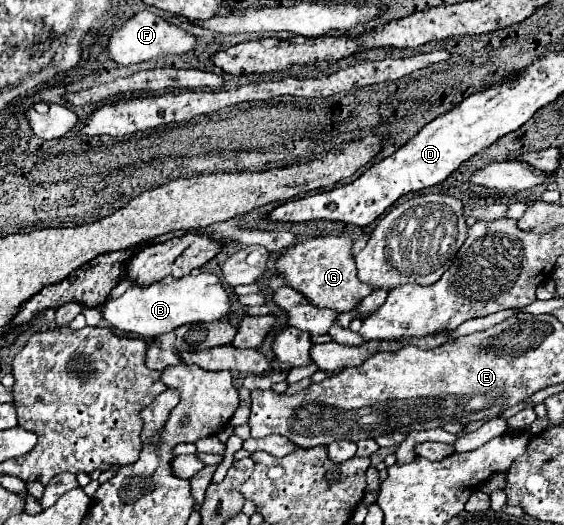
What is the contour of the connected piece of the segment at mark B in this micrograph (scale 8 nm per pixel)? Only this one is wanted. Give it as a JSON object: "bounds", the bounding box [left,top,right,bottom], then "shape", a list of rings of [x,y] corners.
{"bounds":[103,273,231,337],"shape":[[[195,273],[181,279],[163,279],[153,283],[147,289],[139,285],[129,287],[121,297],[109,299],[103,305],[103,317],[111,323],[111,327],[139,335],[139,337],[159,337],[163,333],[175,331],[185,323],[199,321],[219,321],[231,315],[231,295],[221,285],[215,273]]]}

